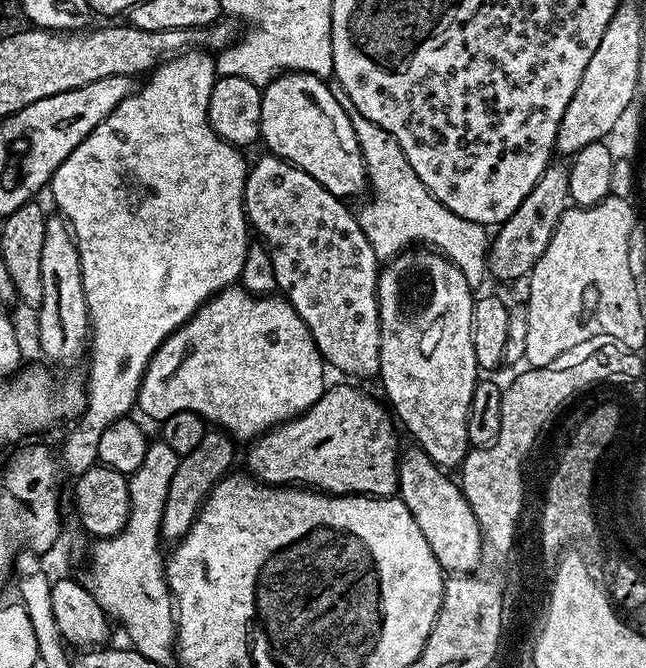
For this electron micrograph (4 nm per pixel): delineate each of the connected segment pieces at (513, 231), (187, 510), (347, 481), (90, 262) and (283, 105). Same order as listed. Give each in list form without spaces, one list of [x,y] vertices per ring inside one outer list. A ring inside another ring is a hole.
[[[551,163],[538,178],[534,190],[522,198],[522,206],[510,214],[504,223],[495,229],[488,245],[487,275],[496,280],[520,280],[532,271],[532,267],[542,258],[558,222],[562,218],[564,209],[569,207],[568,170],[569,165]]]
[[[223,430],[205,431],[202,443],[188,456],[181,456],[178,470],[174,470],[174,478],[170,482],[170,494],[166,498],[164,507],[164,522],[162,532],[165,537],[179,538],[188,533],[188,528],[196,520],[204,497],[212,491],[212,485],[216,484],[221,476],[229,471],[232,459],[236,456],[237,445]]]
[[[336,384],[333,388],[331,385],[325,391],[324,397],[303,416],[272,429],[255,441],[256,449],[252,452],[252,464],[257,472],[255,475],[261,481],[277,486],[311,486],[329,494],[392,496],[398,488],[397,425],[389,409],[381,404],[348,384]]]
[[[184,50],[156,64],[148,76],[149,80],[137,92],[136,89],[129,91],[128,97],[71,152],[66,162],[62,162],[62,166],[58,166],[50,181],[52,200],[61,208],[57,209],[68,221],[80,251],[84,296],[88,300],[90,317],[90,340],[92,338],[90,364],[96,368],[96,372],[100,372],[100,380],[104,380],[104,396],[100,396],[100,408],[104,408],[104,420],[108,420],[111,424],[127,417],[131,413],[128,411],[133,411],[137,407],[137,396],[143,374],[156,352],[157,345],[164,340],[166,333],[172,333],[176,328],[183,326],[202,304],[241,279],[244,259],[250,247],[250,239],[248,240],[250,225],[244,210],[244,183],[248,181],[250,164],[249,161],[244,161],[244,156],[240,153],[243,151],[237,145],[225,142],[210,126],[208,107],[212,87],[218,79],[216,62],[211,51],[192,51]]]
[[[284,70],[263,85],[260,94],[259,139],[269,153],[301,168],[330,194],[341,198],[356,195],[366,186],[362,150],[346,110],[334,98],[329,81],[312,72]]]

